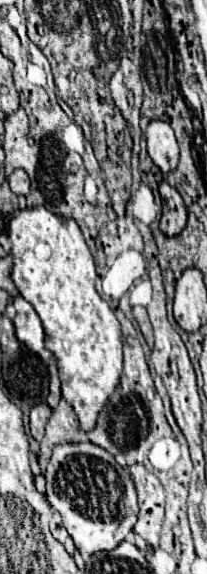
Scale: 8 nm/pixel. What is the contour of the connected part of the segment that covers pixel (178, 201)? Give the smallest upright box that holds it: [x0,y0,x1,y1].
[158,181,186,237]

